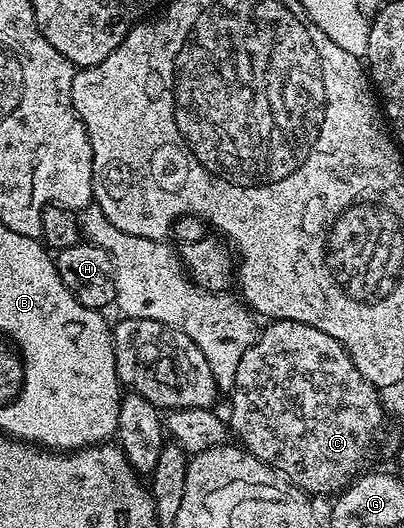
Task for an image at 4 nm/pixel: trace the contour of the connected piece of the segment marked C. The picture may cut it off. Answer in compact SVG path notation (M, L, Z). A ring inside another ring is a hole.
M273 319L266 325L269 326L258 332L257 341L239 359L227 424L248 453L277 470L297 488L310 495L336 494L358 476L361 460L372 447L373 436L381 429L385 417L381 410L382 394L359 375L359 367L355 367L349 352L331 335L298 321Z

